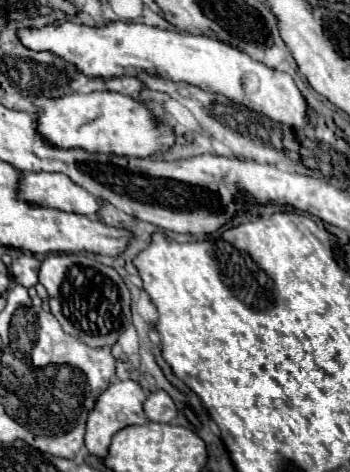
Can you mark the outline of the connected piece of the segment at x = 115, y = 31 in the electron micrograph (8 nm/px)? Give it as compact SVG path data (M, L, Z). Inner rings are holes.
M56 21L52 25L34 29L22 27L16 37L26 49L50 51L74 65L76 71L88 77L124 77L124 75L156 75L170 81L186 81L204 91L220 93L234 99L248 109L270 117L272 121L290 127L306 125L306 101L288 73L274 71L260 61L250 59L240 49L204 35L190 35L166 31L142 23L112 21L104 25L84 25L74 21Z

